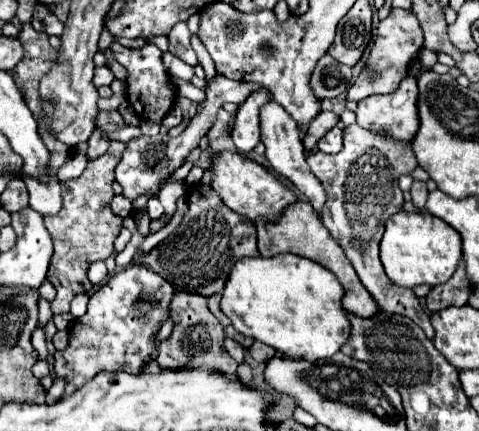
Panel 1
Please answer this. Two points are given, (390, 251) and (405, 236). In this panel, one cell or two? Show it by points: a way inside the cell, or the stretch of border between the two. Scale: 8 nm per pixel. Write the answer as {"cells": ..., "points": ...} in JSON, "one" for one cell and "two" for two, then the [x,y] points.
{"cells":"one","points":[[390,246]]}

